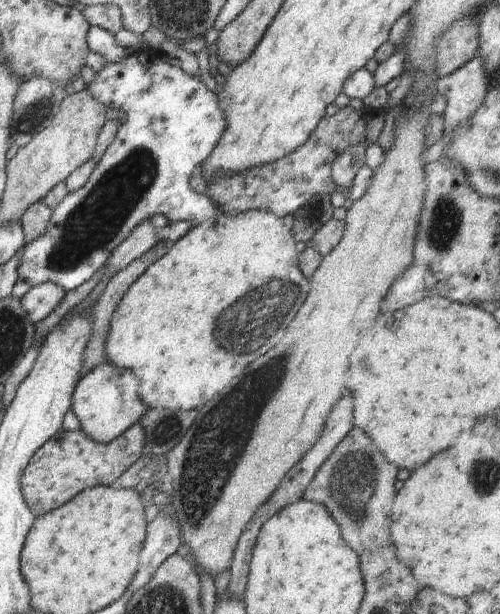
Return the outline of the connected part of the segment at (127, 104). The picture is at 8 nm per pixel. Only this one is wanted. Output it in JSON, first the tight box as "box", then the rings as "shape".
{"box":[16,48,232,292],"shape":[[[150,48],[121,57],[120,62],[106,62],[104,68],[96,72],[94,80],[85,89],[100,104],[109,108],[112,114],[116,114],[115,117],[124,112],[126,122],[121,124],[116,120],[116,138],[97,162],[86,184],[80,190],[70,192],[60,205],[54,208],[46,233],[23,246],[16,274],[18,280],[25,281],[32,287],[52,282],[64,292],[78,288],[94,276],[108,260],[108,256],[128,238],[128,234],[138,224],[157,214],[163,214],[170,224],[179,221],[191,223],[192,220],[200,224],[224,215],[232,216],[230,212],[225,214],[218,202],[204,197],[200,190],[190,186],[192,171],[210,156],[226,130],[226,120],[218,106],[216,94],[208,90],[200,79],[193,78],[184,70],[165,62]]]}

